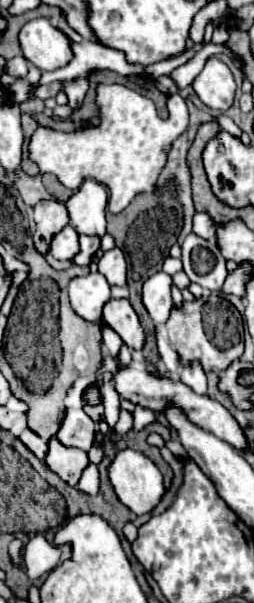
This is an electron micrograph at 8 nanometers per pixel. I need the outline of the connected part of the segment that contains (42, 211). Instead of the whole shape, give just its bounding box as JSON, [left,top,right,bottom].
[33,199,69,253]

